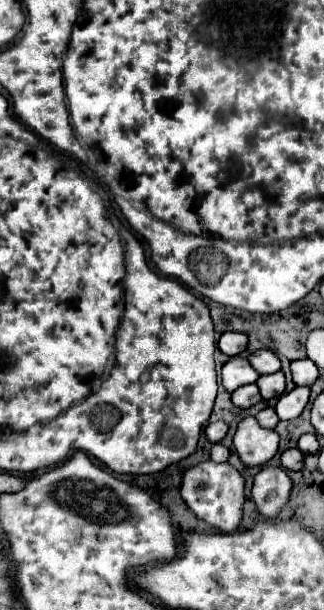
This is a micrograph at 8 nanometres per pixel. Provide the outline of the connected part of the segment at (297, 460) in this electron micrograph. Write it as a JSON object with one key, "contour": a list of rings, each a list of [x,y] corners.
{"contour":[[[290,448],[290,450],[282,452],[282,466],[288,470],[302,470],[304,454],[298,448]]]}

